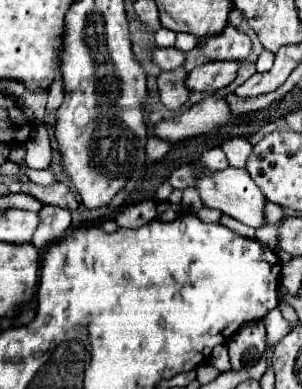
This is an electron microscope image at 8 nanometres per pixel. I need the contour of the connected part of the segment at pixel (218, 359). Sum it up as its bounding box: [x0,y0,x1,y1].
[212,345,230,371]

